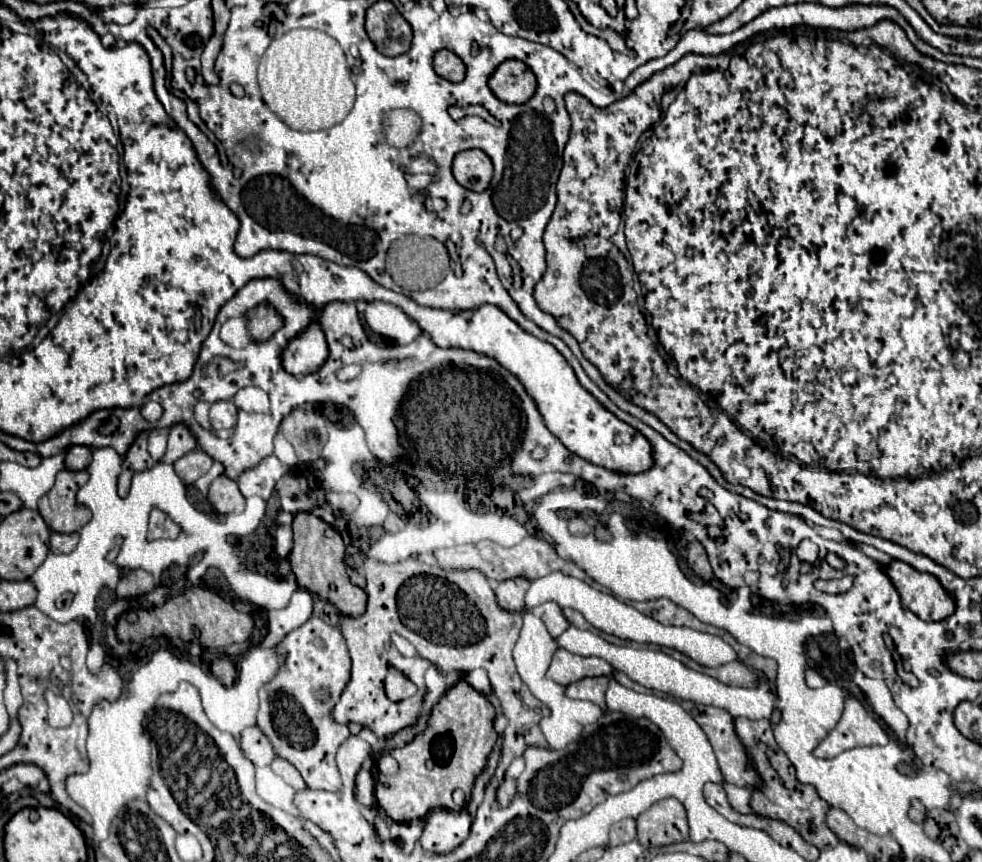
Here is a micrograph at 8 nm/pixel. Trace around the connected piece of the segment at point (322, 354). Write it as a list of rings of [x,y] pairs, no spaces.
[[[313,320],[301,334],[291,338],[281,352],[281,364],[285,372],[293,376],[317,372],[327,358],[329,346],[317,320]]]

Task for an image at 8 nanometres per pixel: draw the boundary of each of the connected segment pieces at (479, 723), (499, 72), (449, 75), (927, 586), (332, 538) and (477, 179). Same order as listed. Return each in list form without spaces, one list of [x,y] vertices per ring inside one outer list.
[[[461,680],[433,708],[427,730],[415,736],[415,740],[405,748],[389,752],[399,762],[399,772],[397,776],[379,780],[383,784],[377,784],[377,804],[395,822],[421,820],[437,808],[459,810],[451,794],[461,788],[467,796],[471,796],[473,782],[483,772],[487,756],[497,744],[493,720],[495,710],[491,702]]]
[[[505,60],[489,76],[489,88],[507,104],[523,104],[535,94],[537,80],[521,60]]]
[[[451,50],[435,52],[433,68],[435,68],[435,72],[441,78],[445,78],[449,82],[461,82],[465,78],[465,64],[463,64],[463,60]]]
[[[899,560],[889,562],[885,574],[901,594],[903,604],[921,620],[943,620],[955,612],[953,598],[935,576],[917,572]]]
[[[301,512],[295,516],[293,534],[295,534],[293,536],[295,546],[289,554],[289,562],[297,576],[299,586],[313,594],[319,594],[323,600],[329,600],[335,608],[339,608],[339,612],[343,616],[353,616],[353,618],[361,616],[367,608],[367,594],[365,594],[365,590],[351,584],[351,580],[349,580],[345,562],[343,562],[345,544],[341,540],[341,534],[337,530],[333,530],[321,518],[307,514],[307,512]]]
[[[463,150],[453,160],[453,174],[467,190],[483,192],[493,178],[493,164],[483,150]]]

